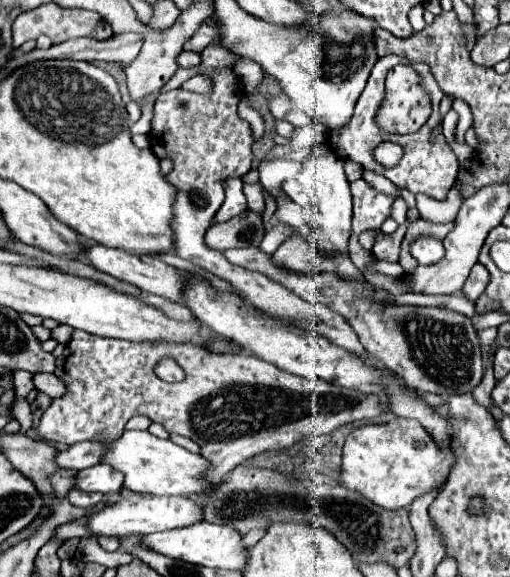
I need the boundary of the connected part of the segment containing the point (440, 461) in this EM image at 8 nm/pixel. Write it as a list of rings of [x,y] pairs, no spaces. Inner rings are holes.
[[[407,419],[401,425],[363,425],[353,429],[345,439],[339,483],[383,509],[397,511],[407,507],[415,497],[435,489],[449,475],[453,463],[453,451],[443,453],[415,419]]]

